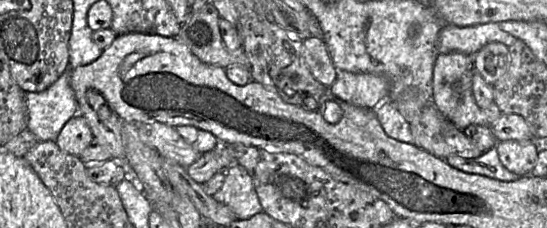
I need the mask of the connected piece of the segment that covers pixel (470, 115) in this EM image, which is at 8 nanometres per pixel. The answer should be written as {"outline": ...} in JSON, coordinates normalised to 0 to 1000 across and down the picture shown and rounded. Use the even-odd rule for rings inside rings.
{"outline":[[[824,228],[797,246],[790,316],[792,452],[806,500],[845,575],[861,544],[894,553],[883,478],[872,461],[865,425],[865,316],[865,241]]]}

